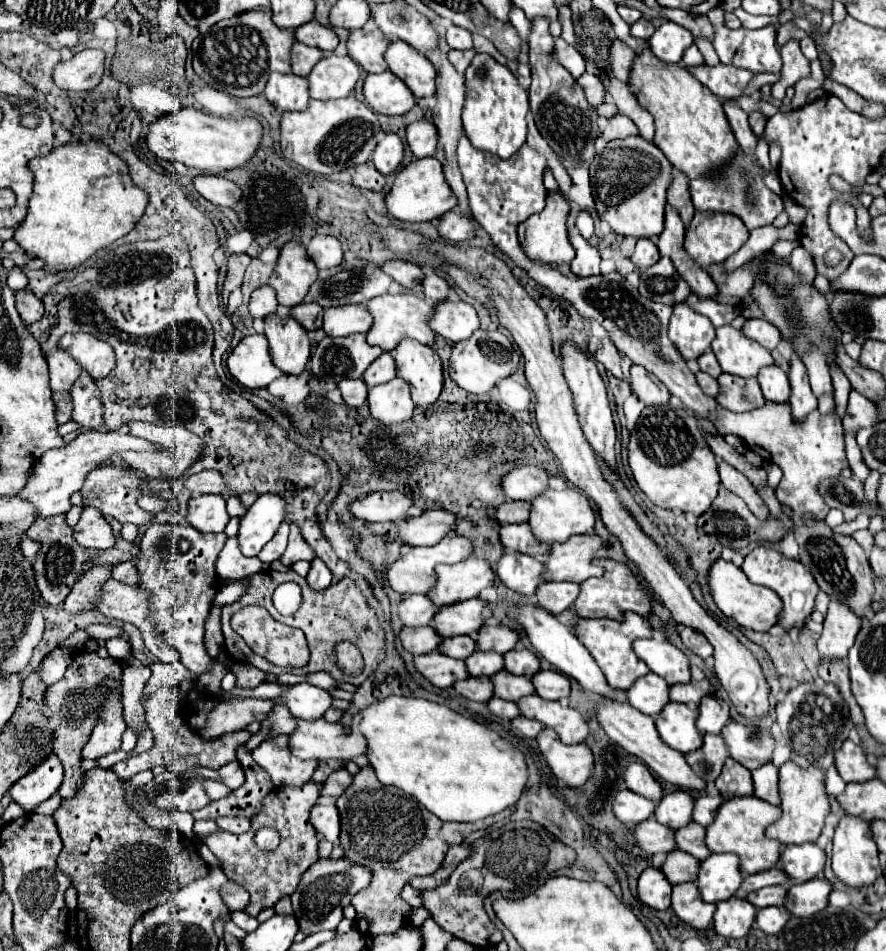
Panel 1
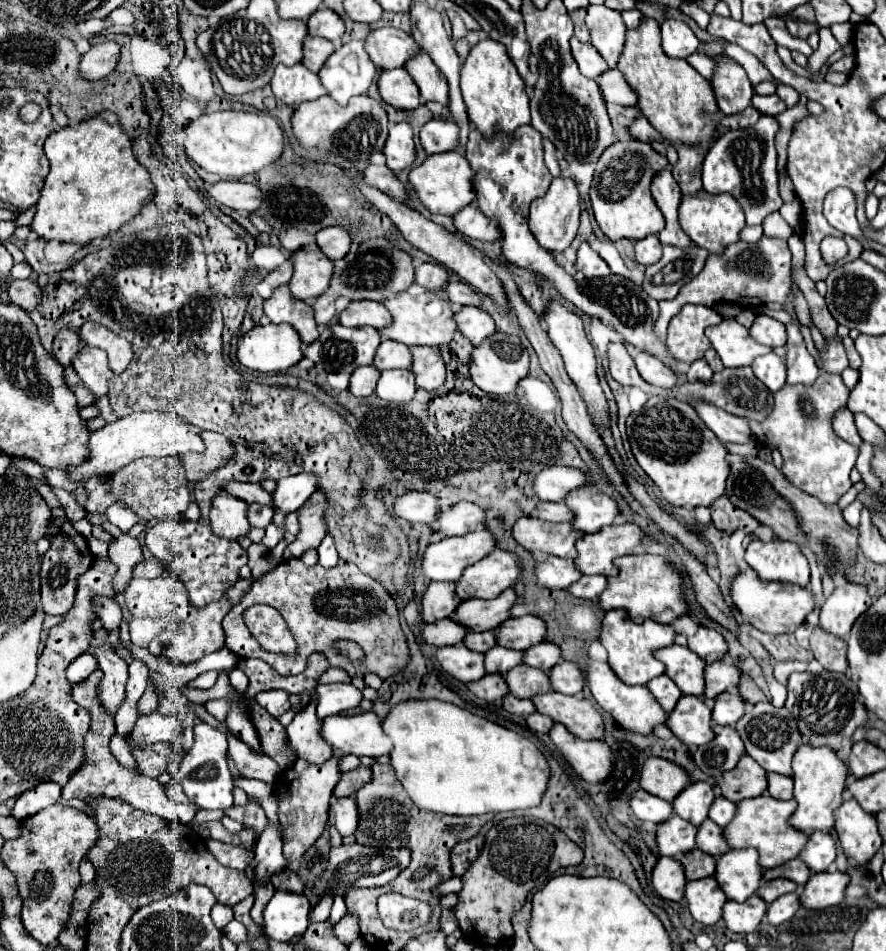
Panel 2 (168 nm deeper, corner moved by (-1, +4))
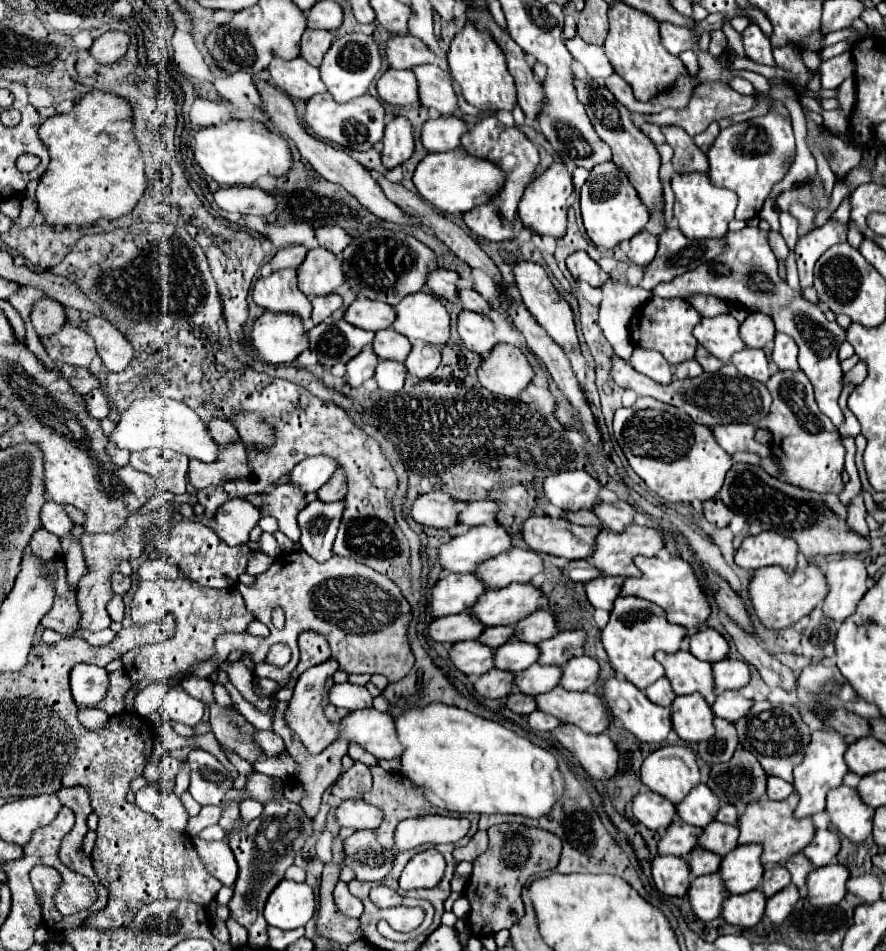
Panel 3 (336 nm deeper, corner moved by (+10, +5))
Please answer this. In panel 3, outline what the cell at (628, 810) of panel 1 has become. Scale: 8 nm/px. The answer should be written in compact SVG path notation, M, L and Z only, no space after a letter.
M642 790L632 800L632 812L638 822L650 830L664 830L676 816L676 806L650 790Z

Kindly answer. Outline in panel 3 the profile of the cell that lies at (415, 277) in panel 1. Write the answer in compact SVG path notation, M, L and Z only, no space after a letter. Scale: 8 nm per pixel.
M436 268L436 270L430 270L430 272L428 272L426 286L430 288L432 294L442 296L442 298L446 298L448 302L456 302L456 290L458 290L458 288L456 288L456 280L458 280L458 274L456 274L456 272Z

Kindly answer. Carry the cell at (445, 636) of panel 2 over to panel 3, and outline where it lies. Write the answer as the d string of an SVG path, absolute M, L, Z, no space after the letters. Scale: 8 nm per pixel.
M460 612L454 616L444 616L444 618L436 618L432 620L432 624L428 626L428 636L434 642L462 642L462 640L476 640L476 636L484 630L484 626L470 618L470 614Z

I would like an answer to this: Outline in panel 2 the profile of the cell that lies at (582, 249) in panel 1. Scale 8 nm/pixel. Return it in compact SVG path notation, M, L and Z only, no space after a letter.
M583 243L577 251L577 263L575 267L587 277L587 279L595 279L595 277L607 277L611 273L609 265L587 245Z

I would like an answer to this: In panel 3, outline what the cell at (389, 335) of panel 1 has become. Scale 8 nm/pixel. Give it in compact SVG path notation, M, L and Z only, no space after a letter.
M408 294L398 302L398 306L394 306L394 312L396 322L392 328L408 340L424 340L436 346L444 346L448 342L450 316L434 294Z

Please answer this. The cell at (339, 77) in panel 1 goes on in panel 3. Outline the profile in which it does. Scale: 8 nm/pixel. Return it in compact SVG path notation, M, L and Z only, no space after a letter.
M346 34L342 38L336 38L320 64L322 82L326 84L328 92L336 102L348 102L356 96L362 96L378 72L380 72L380 50L378 44L374 42L374 36L366 34Z

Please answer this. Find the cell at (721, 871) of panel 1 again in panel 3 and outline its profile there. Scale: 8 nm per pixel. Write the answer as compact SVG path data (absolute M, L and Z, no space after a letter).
M744 844L736 846L736 850L728 852L720 864L720 876L724 888L730 894L746 894L756 890L762 880L762 864L760 864L762 846L760 844Z

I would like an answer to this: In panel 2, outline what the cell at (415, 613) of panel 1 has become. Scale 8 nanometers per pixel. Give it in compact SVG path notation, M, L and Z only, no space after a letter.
M433 581L423 595L423 617L425 623L435 623L439 619L451 617L459 607L461 599L455 593L455 583Z

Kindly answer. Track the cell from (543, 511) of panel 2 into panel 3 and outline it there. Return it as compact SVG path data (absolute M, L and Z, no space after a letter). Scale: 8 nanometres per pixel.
M576 510L576 512L562 512L562 518L572 522L572 524L580 524L580 526L598 526L602 528L600 520L590 512L590 510Z

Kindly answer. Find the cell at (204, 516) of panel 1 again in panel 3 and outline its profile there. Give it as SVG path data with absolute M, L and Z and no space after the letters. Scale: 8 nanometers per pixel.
M236 498L232 502L224 502L214 518L214 532L220 536L222 542L228 546L246 544L250 530L260 520L260 510L244 498Z

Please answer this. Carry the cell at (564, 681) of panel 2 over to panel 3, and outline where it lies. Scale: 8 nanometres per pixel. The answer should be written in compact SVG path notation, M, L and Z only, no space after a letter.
M578 656L566 662L566 666L562 668L562 678L560 678L560 686L564 690L578 690L584 692L588 690L596 678L598 678L598 662L594 658L588 656Z

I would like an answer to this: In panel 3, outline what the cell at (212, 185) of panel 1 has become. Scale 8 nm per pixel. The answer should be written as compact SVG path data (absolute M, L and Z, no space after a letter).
M256 186L218 188L214 192L214 202L218 204L218 208L226 212L240 212L254 216L268 216L276 208L276 200L268 192Z

